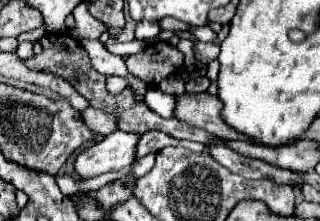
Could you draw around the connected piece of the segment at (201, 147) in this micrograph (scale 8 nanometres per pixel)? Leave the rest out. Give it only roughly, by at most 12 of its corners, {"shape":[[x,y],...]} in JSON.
{"shape":[[148,130],[138,140],[136,158],[182,146],[192,152],[208,152],[210,146],[178,140],[158,130]]}

